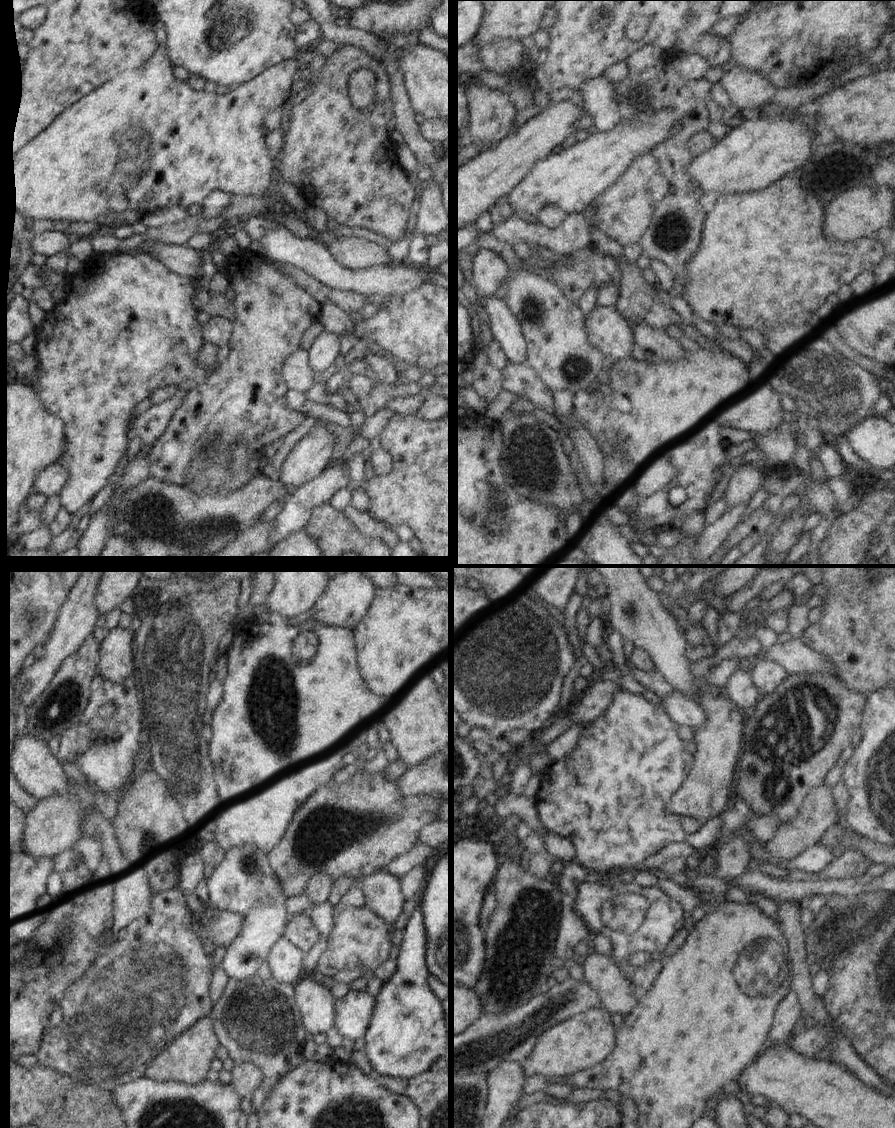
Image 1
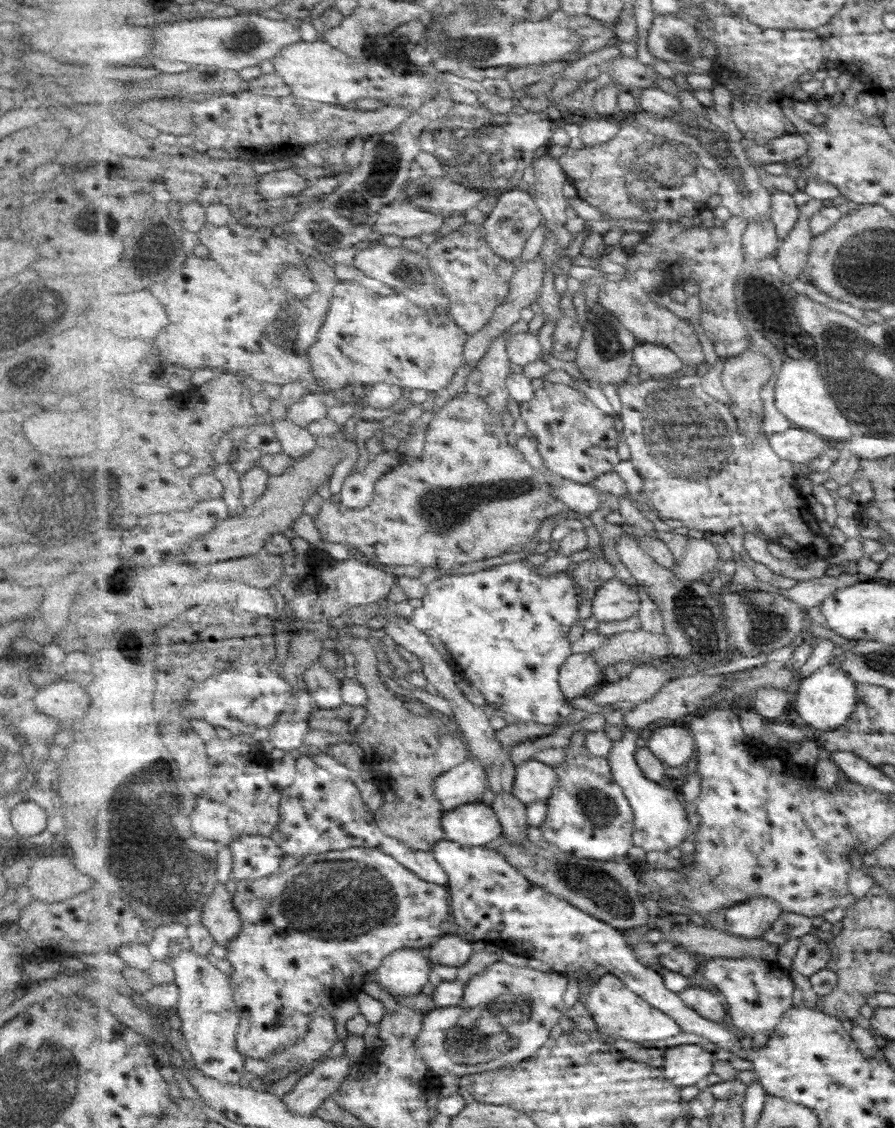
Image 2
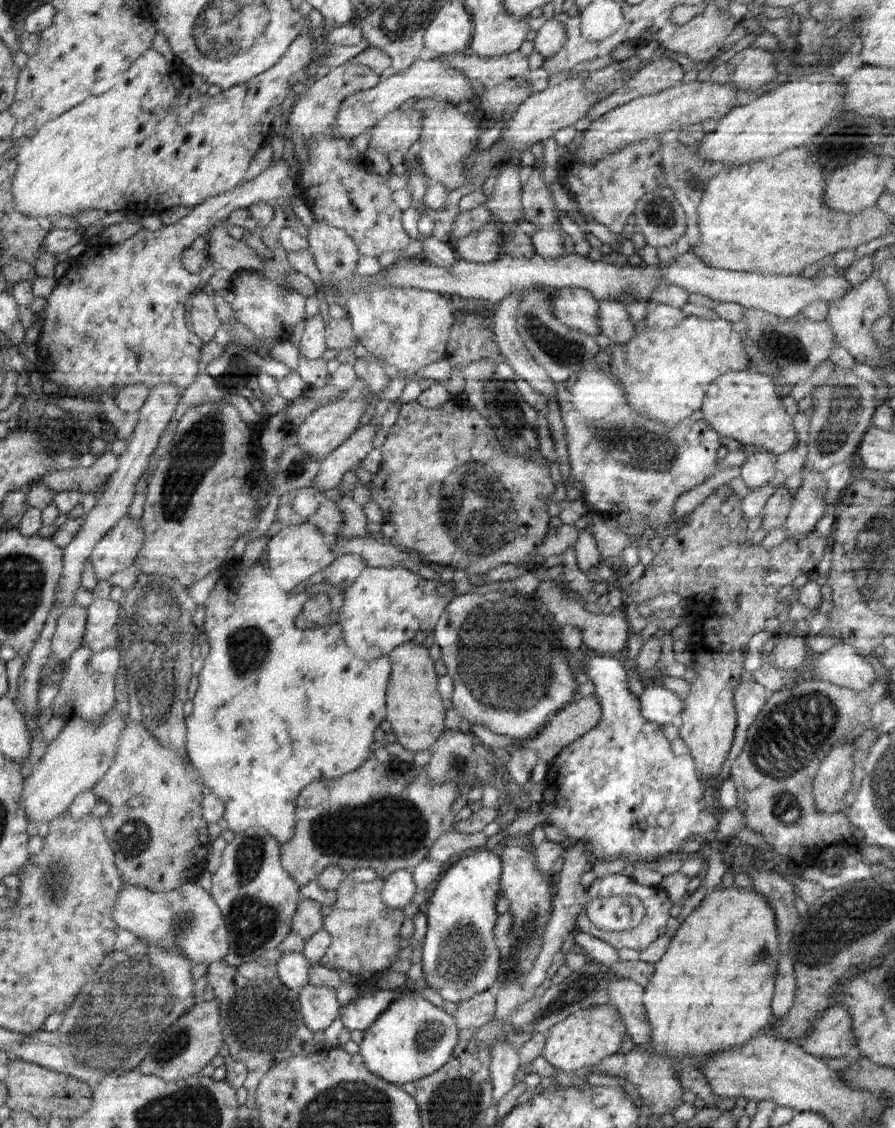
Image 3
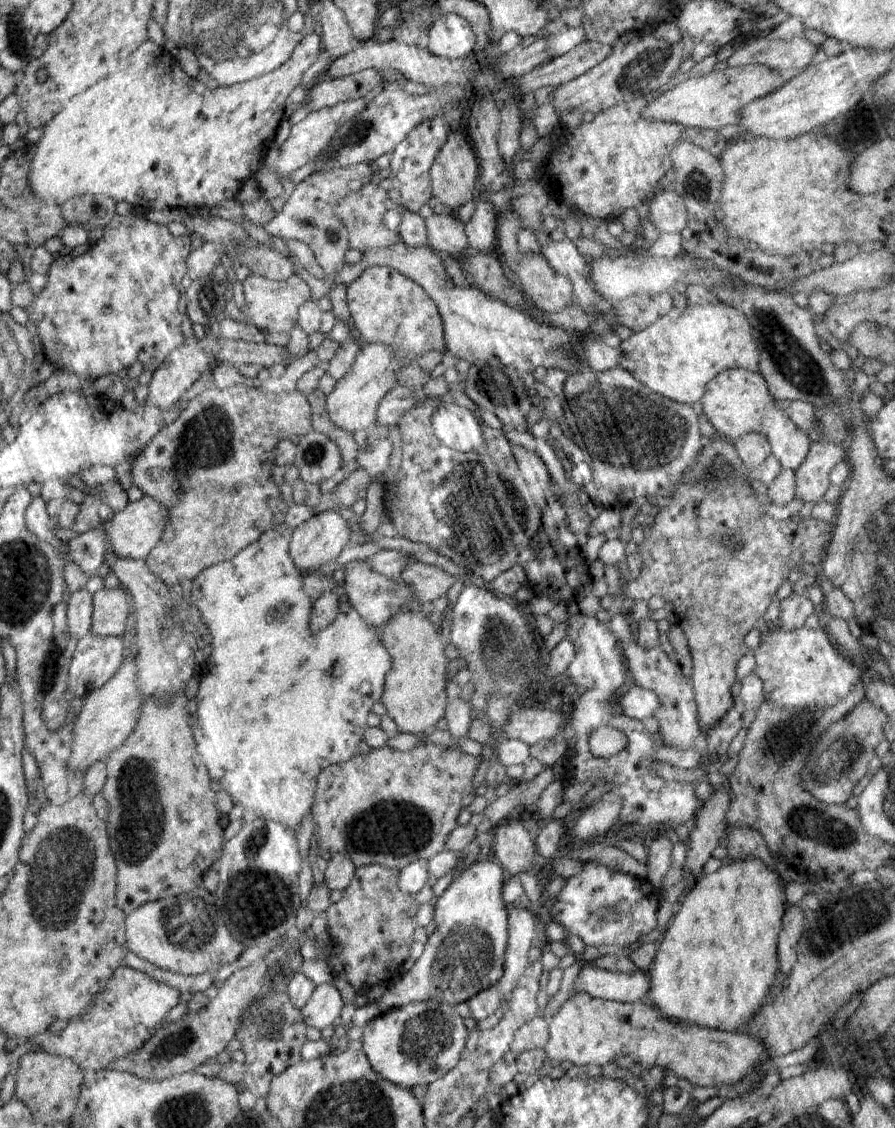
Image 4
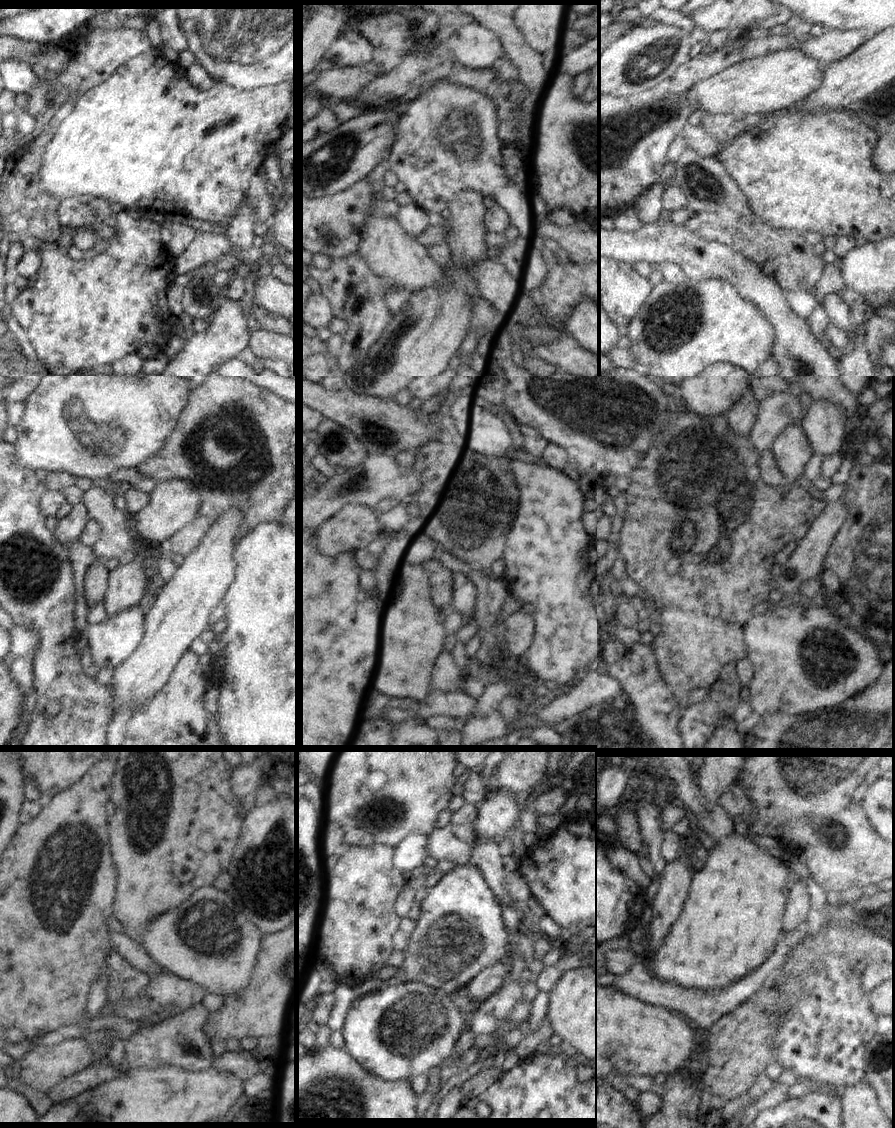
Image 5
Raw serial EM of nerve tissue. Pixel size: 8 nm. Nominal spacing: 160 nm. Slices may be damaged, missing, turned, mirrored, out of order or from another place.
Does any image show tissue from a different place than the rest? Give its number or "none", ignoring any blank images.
2

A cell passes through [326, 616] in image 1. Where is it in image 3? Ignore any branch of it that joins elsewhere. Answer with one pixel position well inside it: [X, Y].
[343, 572]

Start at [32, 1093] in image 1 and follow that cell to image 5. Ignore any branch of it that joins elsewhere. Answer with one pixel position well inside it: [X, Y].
[47, 1066]

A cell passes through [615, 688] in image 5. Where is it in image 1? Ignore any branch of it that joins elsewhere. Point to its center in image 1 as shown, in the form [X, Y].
[684, 711]

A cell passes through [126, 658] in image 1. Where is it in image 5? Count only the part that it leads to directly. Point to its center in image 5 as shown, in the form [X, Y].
[127, 585]

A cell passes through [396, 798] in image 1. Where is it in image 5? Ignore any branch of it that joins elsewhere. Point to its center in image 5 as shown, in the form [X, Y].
[420, 759]

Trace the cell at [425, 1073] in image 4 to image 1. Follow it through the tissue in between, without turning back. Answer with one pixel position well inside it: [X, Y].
[408, 1032]

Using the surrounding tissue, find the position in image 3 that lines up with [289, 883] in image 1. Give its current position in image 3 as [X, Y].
[287, 886]

